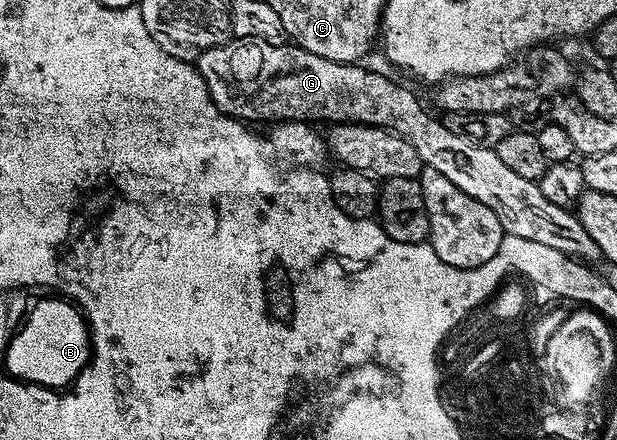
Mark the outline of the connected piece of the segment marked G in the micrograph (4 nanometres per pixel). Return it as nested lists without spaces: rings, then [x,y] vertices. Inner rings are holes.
[[[237,37],[227,39],[219,47],[209,47],[196,59],[196,70],[206,83],[210,100],[224,115],[231,115],[247,125],[330,119],[334,123],[367,123],[370,127],[387,127],[389,131],[404,137],[412,145],[412,149],[420,153],[423,164],[429,170],[444,173],[444,177],[448,177],[448,181],[456,185],[456,189],[468,193],[468,197],[480,201],[480,205],[488,205],[488,209],[492,209],[492,213],[500,217],[500,225],[505,234],[524,237],[524,241],[537,241],[539,245],[548,245],[548,249],[560,249],[560,253],[579,261],[599,258],[596,241],[588,237],[588,229],[580,225],[573,210],[552,205],[552,201],[548,201],[548,197],[540,193],[535,180],[519,177],[514,170],[508,169],[508,165],[504,165],[504,161],[500,161],[498,154],[491,148],[472,145],[472,141],[464,141],[464,137],[452,133],[452,129],[448,129],[441,118],[437,119],[426,112],[425,105],[408,88],[400,87],[388,76],[362,66],[366,65],[328,61],[289,42],[268,45],[268,41]]]

